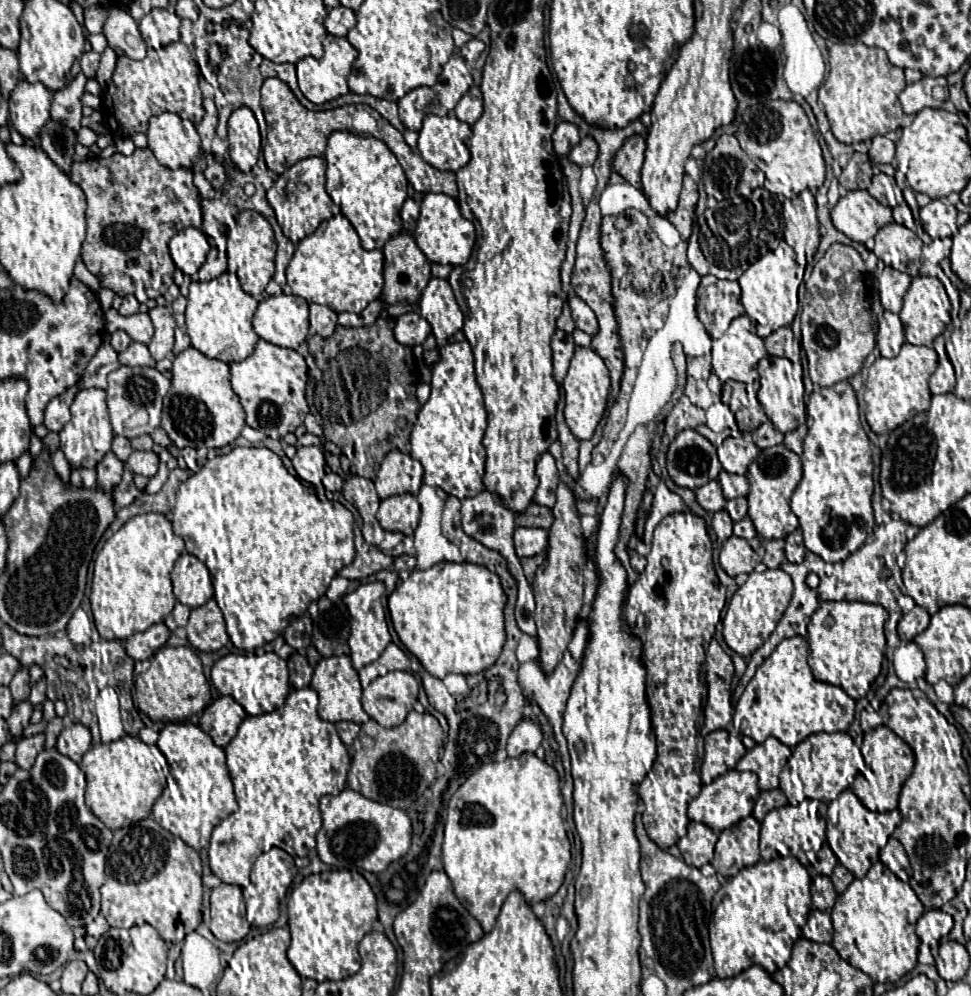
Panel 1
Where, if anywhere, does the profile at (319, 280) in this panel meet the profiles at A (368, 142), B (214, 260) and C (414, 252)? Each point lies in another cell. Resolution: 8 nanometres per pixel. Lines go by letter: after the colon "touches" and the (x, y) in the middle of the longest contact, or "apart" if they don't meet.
A: touches (357, 234)
B: apart
C: touches (383, 273)

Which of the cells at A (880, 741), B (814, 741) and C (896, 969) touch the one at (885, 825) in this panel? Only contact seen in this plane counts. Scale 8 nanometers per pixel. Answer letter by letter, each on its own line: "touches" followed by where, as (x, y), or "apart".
A: touches (867, 807)
B: touches (837, 796)
C: touches (867, 871)

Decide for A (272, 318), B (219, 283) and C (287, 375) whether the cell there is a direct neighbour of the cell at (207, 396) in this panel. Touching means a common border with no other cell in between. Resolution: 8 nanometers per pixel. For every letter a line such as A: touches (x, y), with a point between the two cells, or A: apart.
A: apart
B: touches (207, 356)
C: touches (236, 394)

